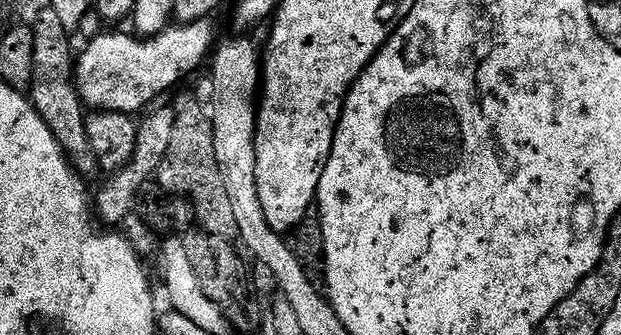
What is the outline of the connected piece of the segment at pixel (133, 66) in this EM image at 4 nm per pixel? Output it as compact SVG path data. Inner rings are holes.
M208 19L184 23L176 27L180 29L169 27L147 39L131 32L104 33L94 38L81 53L79 50L74 61L74 80L81 102L89 110L105 113L136 115L139 109L147 110L159 93L174 88L187 73L209 60L217 40L212 23Z

